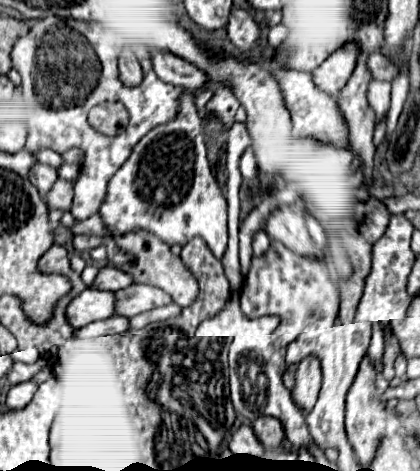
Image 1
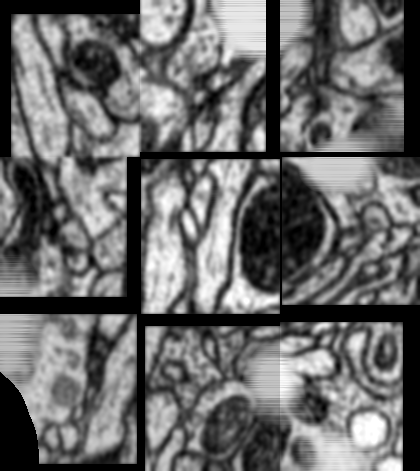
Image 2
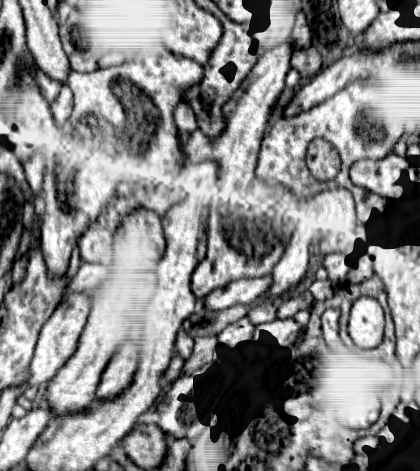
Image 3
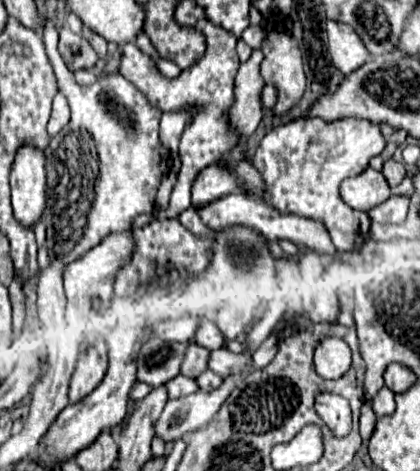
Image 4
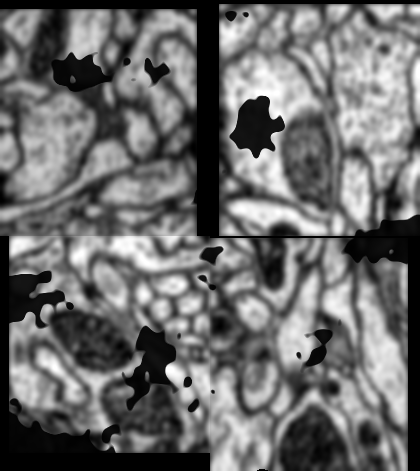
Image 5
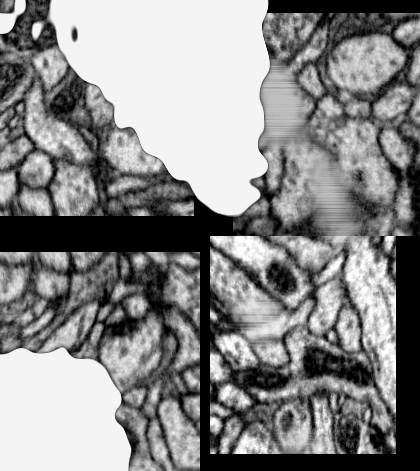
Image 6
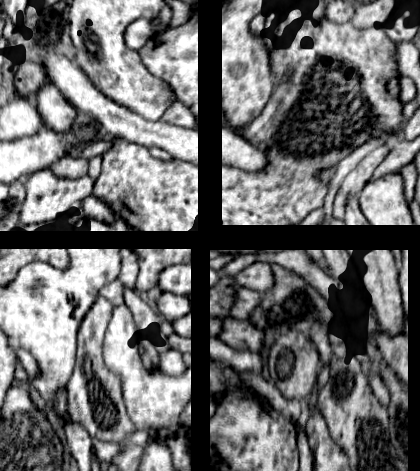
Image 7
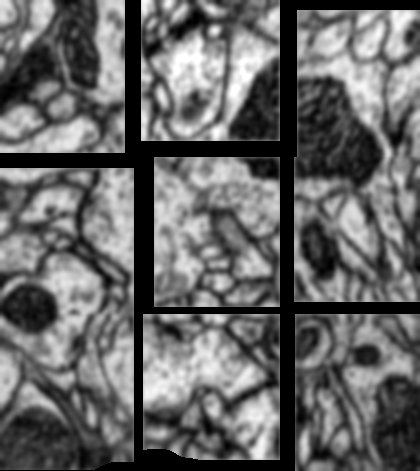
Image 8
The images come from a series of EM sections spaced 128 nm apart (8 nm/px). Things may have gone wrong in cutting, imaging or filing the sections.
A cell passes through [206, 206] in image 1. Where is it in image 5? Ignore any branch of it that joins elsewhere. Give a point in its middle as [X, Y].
[130, 241]

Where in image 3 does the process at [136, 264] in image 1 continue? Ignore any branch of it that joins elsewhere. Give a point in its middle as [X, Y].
[201, 354]

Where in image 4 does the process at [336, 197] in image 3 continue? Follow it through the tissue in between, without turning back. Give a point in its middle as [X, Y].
[238, 210]

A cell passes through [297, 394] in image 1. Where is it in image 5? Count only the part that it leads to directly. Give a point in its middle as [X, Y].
[258, 317]

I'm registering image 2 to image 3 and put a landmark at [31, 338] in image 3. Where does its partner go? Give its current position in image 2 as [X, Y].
[74, 355]

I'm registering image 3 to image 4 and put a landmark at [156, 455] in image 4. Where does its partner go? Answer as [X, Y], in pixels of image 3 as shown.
[193, 427]

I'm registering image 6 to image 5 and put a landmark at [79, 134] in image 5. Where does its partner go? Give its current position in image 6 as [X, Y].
[101, 158]

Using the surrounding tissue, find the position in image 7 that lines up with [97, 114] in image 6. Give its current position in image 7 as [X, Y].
[97, 47]

